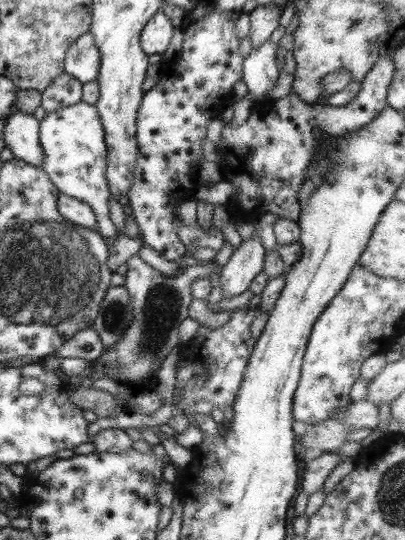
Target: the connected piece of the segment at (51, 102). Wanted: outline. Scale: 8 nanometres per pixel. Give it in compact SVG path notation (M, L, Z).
M62 73L52 79L40 93L40 106L46 113L56 109L67 107L81 101L82 84L69 74Z

